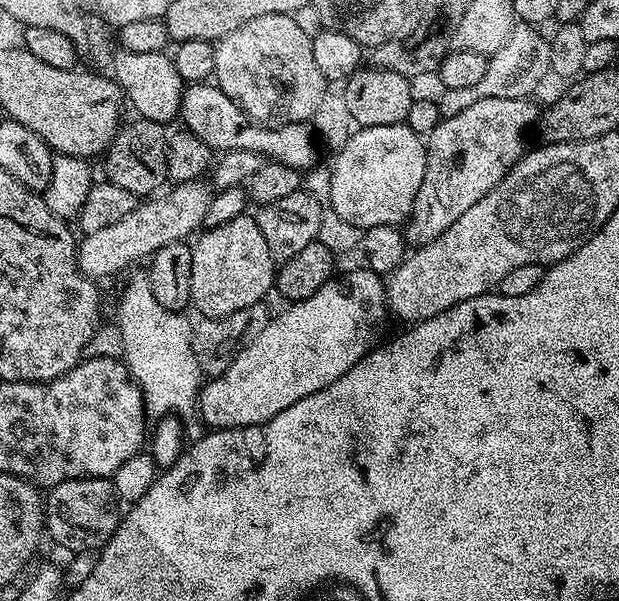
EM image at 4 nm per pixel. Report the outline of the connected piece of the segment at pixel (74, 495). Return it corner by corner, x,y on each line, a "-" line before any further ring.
71,479
59,483
57,487
47,492
44,505
47,538
52,538
60,547
65,547
68,553
77,551
99,552
107,548
110,537
116,534
116,528
122,523
122,507
116,504
116,491
112,488
113,480
106,479

